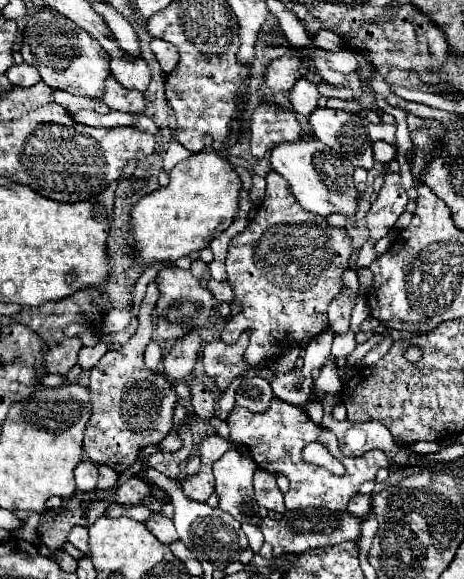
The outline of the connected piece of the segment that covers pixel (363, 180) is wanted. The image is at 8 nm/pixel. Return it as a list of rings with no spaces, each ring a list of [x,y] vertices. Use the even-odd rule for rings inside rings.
[[[355,168],[355,174],[353,174],[354,184],[357,186],[357,190],[363,194],[367,184],[369,184],[369,172],[365,168]]]

